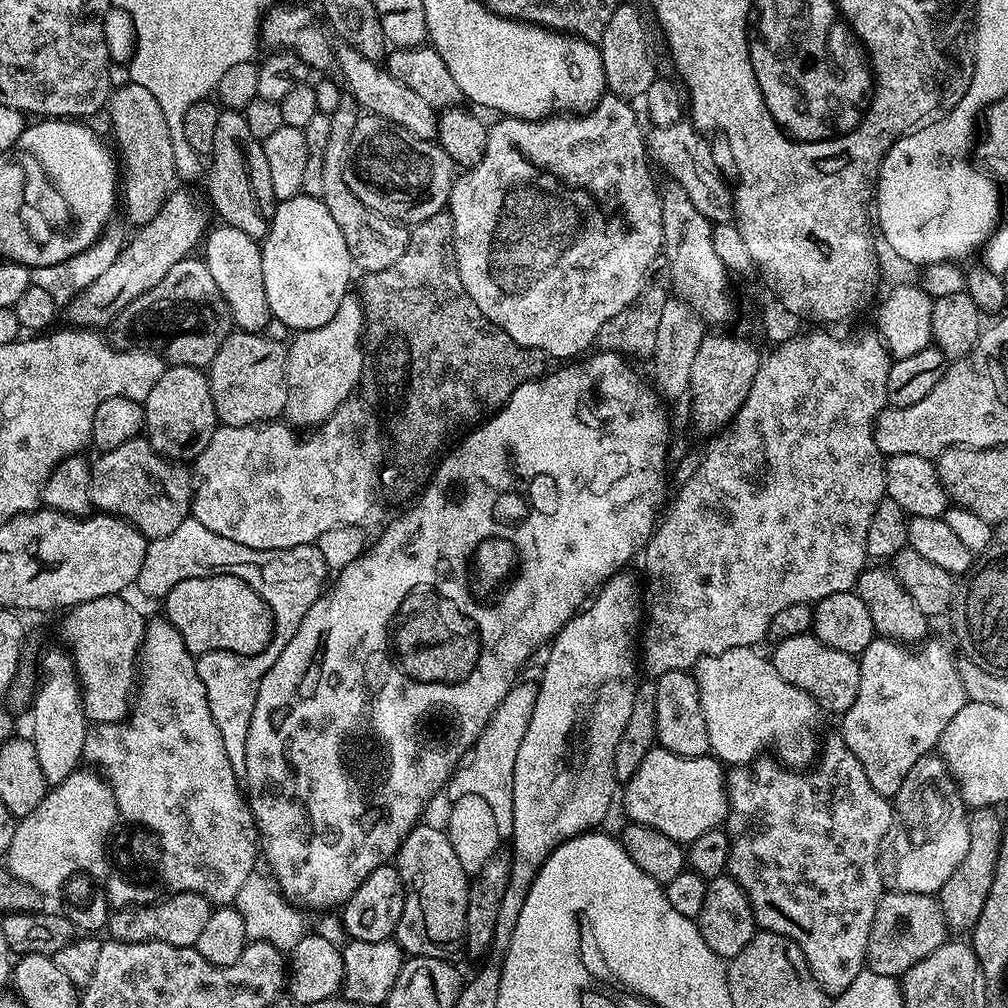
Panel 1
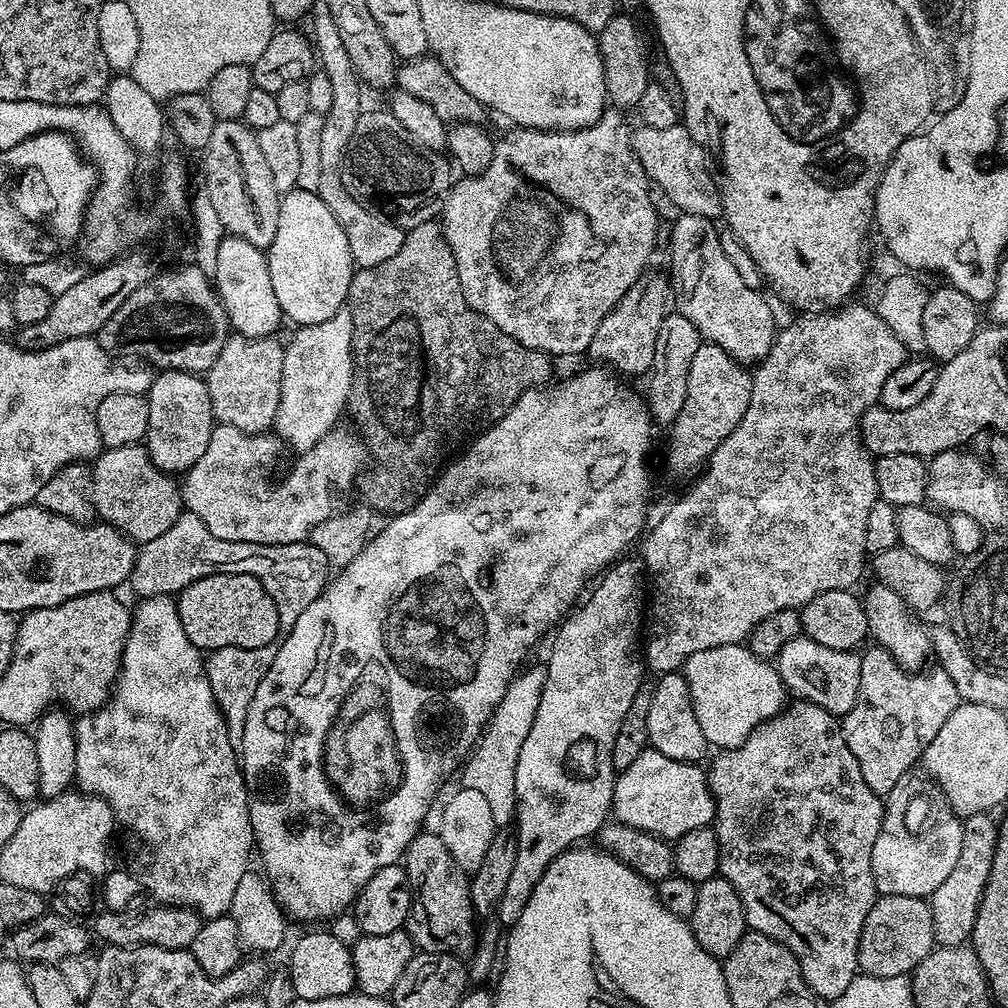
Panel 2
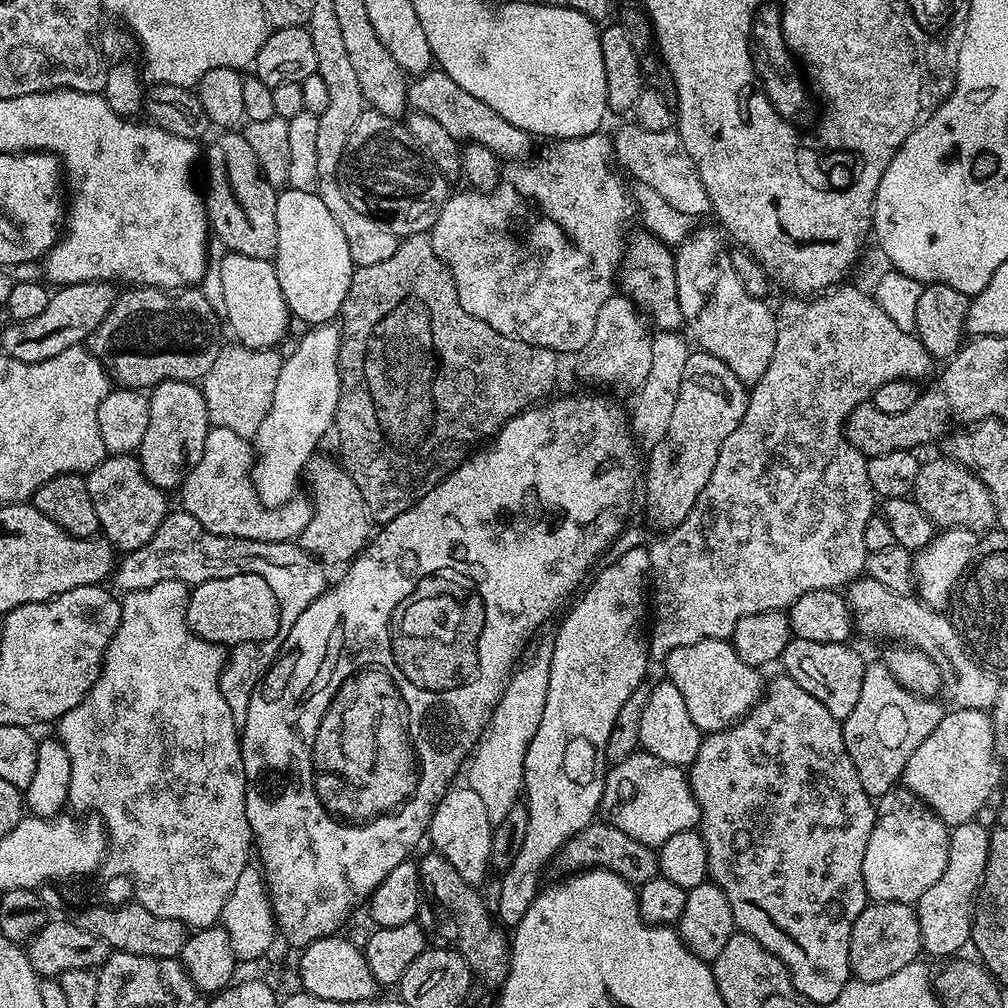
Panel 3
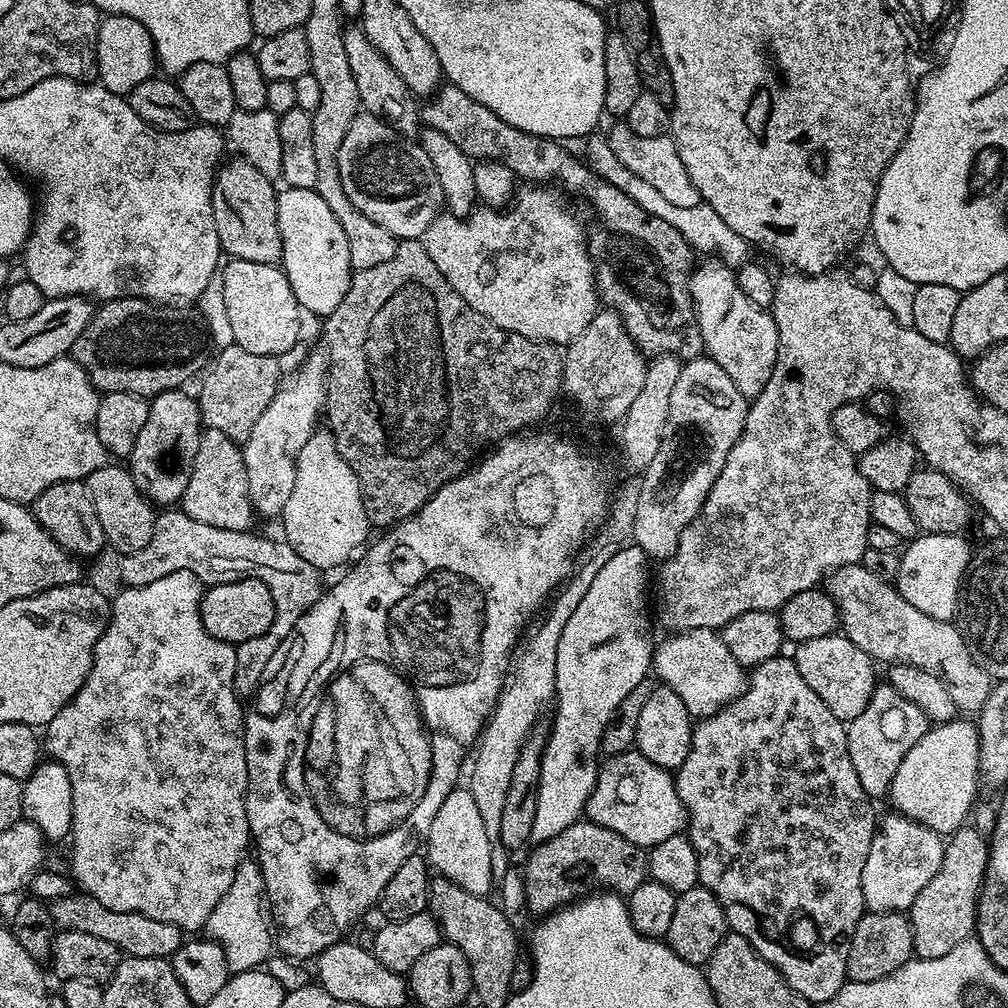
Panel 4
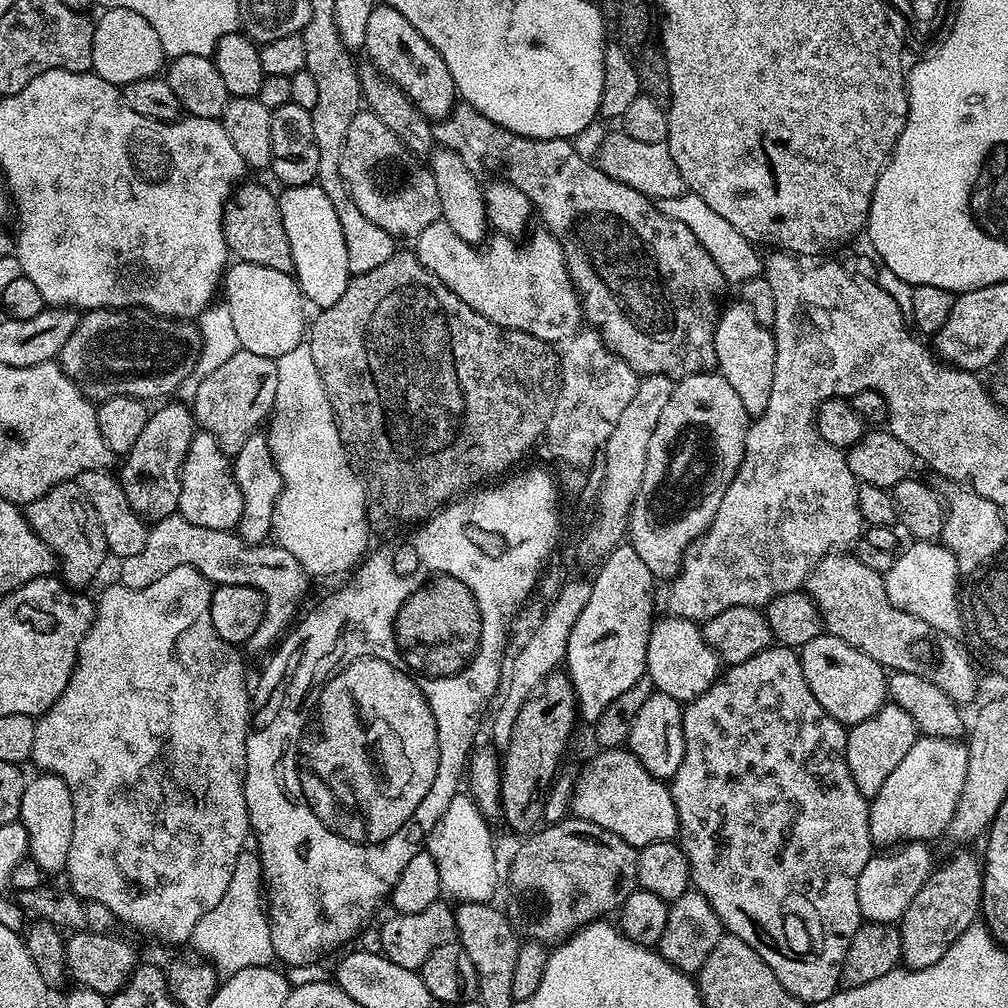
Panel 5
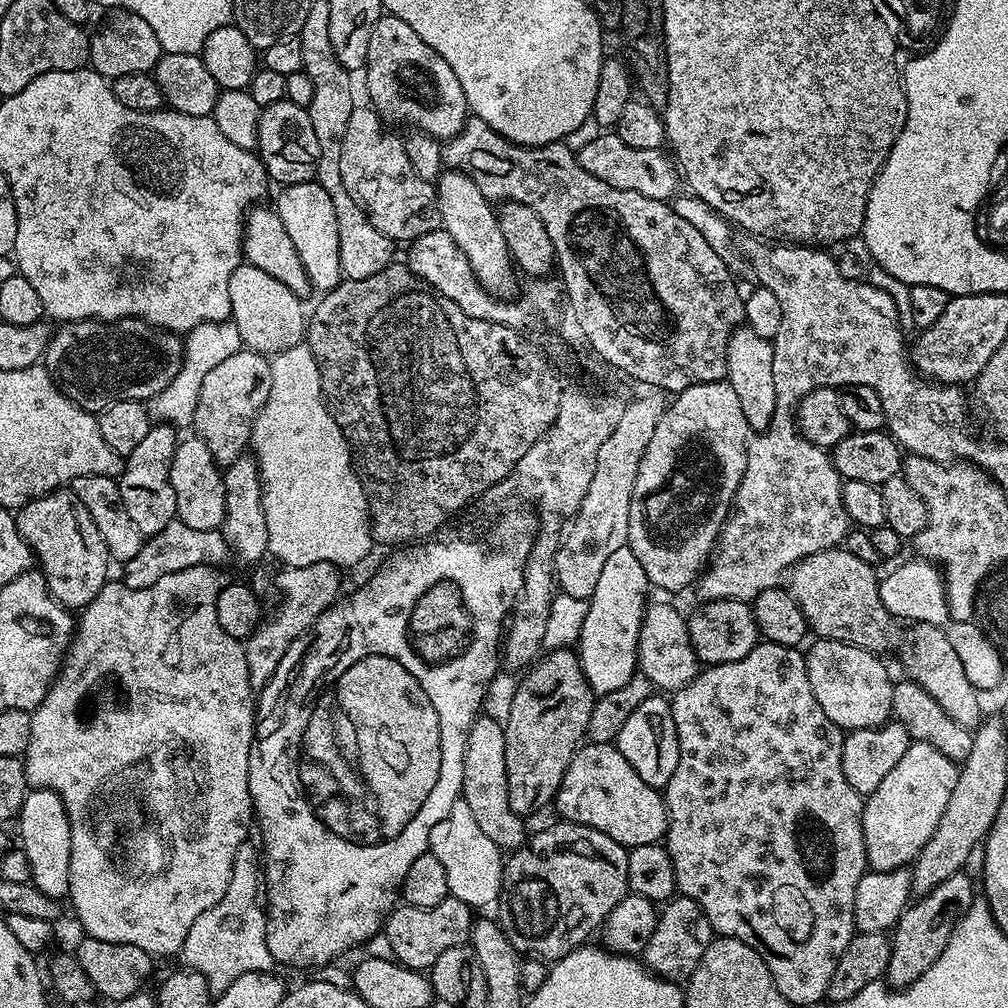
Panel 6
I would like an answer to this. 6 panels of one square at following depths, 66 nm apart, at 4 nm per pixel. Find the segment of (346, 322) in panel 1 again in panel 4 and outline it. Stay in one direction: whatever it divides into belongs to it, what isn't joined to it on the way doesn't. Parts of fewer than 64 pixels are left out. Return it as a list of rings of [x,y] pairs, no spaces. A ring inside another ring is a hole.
[[[309,351],[300,367],[289,371],[283,377],[278,391],[266,406],[265,412],[254,422],[250,438],[242,441],[246,486],[252,496],[255,515],[276,516],[283,513],[290,494],[294,494],[296,477],[296,455],[302,450],[312,433],[317,431],[316,419],[321,419],[326,404],[326,381],[328,378],[328,357],[323,351]]]

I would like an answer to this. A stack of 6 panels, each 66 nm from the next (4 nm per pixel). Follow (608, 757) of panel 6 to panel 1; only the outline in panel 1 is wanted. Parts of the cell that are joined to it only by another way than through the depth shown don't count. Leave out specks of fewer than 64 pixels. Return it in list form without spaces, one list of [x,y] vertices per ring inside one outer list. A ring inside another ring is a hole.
[[[654,746],[623,785],[624,812],[634,824],[650,826],[666,838],[691,842],[713,831],[726,816],[726,772],[719,760],[707,756],[679,756]]]

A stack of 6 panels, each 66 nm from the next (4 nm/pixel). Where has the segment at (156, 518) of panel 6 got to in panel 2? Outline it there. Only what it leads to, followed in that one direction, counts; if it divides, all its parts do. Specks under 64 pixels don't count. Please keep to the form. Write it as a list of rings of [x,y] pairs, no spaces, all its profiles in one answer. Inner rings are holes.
[[[164,370],[147,385],[147,388],[150,426],[146,447],[150,458],[161,470],[169,474],[190,471],[194,462],[202,458],[214,427],[207,379],[194,372]]]

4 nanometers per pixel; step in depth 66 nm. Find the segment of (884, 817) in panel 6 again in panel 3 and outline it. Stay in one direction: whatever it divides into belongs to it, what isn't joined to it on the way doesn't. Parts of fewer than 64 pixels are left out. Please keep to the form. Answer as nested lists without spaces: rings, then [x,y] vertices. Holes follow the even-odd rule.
[[[956,708],[945,711],[942,722],[934,726],[934,734],[910,754],[910,762],[906,762],[902,784],[924,801],[927,807],[935,812],[936,817],[943,824],[955,826],[967,820],[977,819],[984,808],[984,803],[997,795],[996,787],[1000,784],[1000,765],[1002,760],[996,755],[995,750],[995,726],[992,724],[991,715],[987,711],[979,712],[969,708]]]

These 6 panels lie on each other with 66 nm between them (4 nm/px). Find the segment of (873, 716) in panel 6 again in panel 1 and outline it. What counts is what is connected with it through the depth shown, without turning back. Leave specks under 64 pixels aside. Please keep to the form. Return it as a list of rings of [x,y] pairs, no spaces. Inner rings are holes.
[[[811,634],[786,638],[773,648],[776,649],[770,652],[770,659],[774,670],[778,670],[778,674],[786,682],[810,694],[810,698],[814,698],[816,705],[825,713],[843,714],[850,710],[850,706],[854,706],[860,681],[860,662],[857,657],[842,650],[830,650],[830,646],[826,646],[817,636]]]

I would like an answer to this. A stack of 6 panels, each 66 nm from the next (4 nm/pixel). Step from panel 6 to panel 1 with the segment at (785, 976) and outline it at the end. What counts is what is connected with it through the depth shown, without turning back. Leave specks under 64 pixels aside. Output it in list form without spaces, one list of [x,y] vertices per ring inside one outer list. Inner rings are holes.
[[[843,742],[828,744],[825,748],[823,745],[822,755],[819,757],[819,760],[821,759],[820,765],[818,765],[818,760],[818,763],[811,770],[789,770],[777,763],[775,759],[772,759],[773,761],[764,759],[768,758],[757,759],[751,767],[732,766],[727,769],[726,825],[728,824],[728,828],[726,827],[726,835],[729,846],[726,872],[738,882],[738,886],[746,894],[757,925],[765,932],[773,932],[786,937],[795,945],[818,987],[823,992],[827,992],[829,997],[835,998],[848,989],[850,982],[854,982],[856,975],[865,967],[864,947],[868,941],[869,928],[872,925],[876,903],[880,901],[882,895],[882,881],[878,867],[880,845],[884,843],[889,830],[892,829],[892,805],[889,797],[878,794],[870,786],[858,758],[854,758],[852,751]]]

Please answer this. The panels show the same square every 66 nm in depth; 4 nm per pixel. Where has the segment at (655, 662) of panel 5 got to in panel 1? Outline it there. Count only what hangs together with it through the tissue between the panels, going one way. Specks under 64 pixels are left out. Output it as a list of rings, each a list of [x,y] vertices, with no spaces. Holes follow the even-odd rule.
[[[755,647],[726,650],[717,656],[703,656],[694,665],[696,689],[700,695],[700,710],[704,715],[711,755],[724,766],[748,766],[761,754],[767,753],[764,751],[780,736],[779,763],[792,770],[807,769],[818,752],[816,731],[820,728],[822,710],[816,705],[814,698],[810,698],[810,694],[786,682],[778,674],[778,670],[774,670],[767,655],[759,656],[756,651]]]

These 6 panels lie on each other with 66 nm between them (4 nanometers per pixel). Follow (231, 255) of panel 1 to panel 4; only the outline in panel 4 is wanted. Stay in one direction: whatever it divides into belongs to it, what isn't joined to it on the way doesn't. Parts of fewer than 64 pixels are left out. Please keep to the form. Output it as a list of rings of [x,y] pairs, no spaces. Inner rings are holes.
[[[235,258],[225,263],[223,272],[224,299],[234,343],[250,354],[266,354],[277,358],[297,347],[302,328],[301,318],[304,316],[283,269],[277,265]]]

